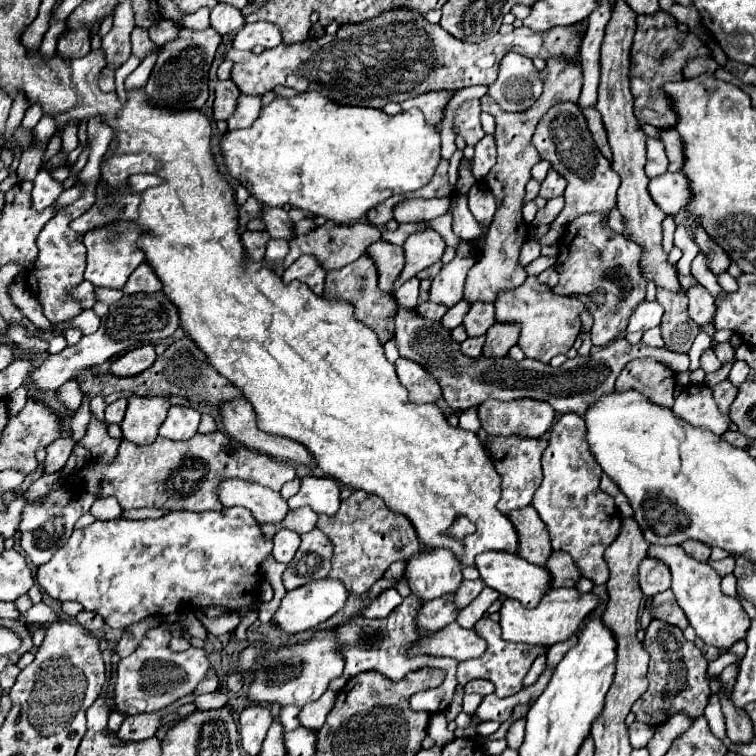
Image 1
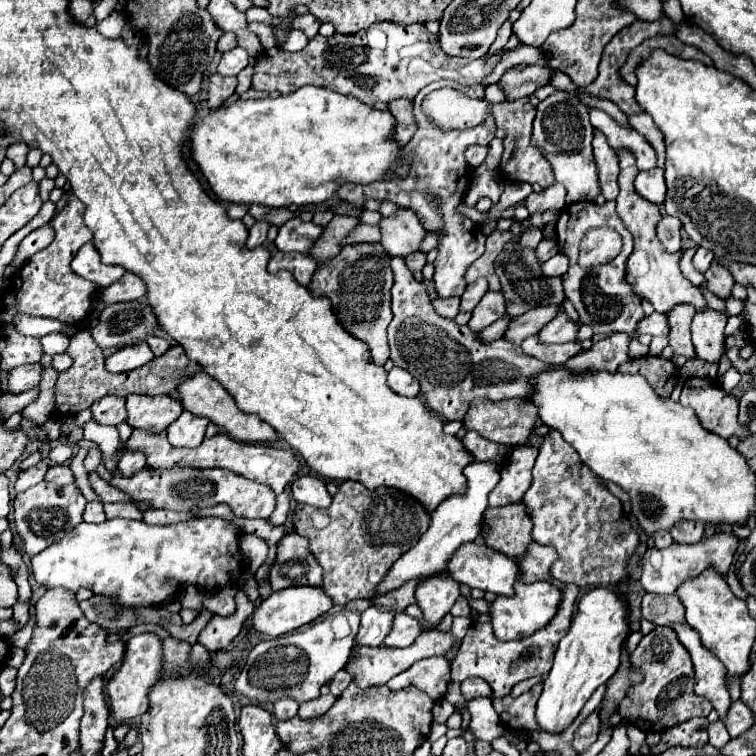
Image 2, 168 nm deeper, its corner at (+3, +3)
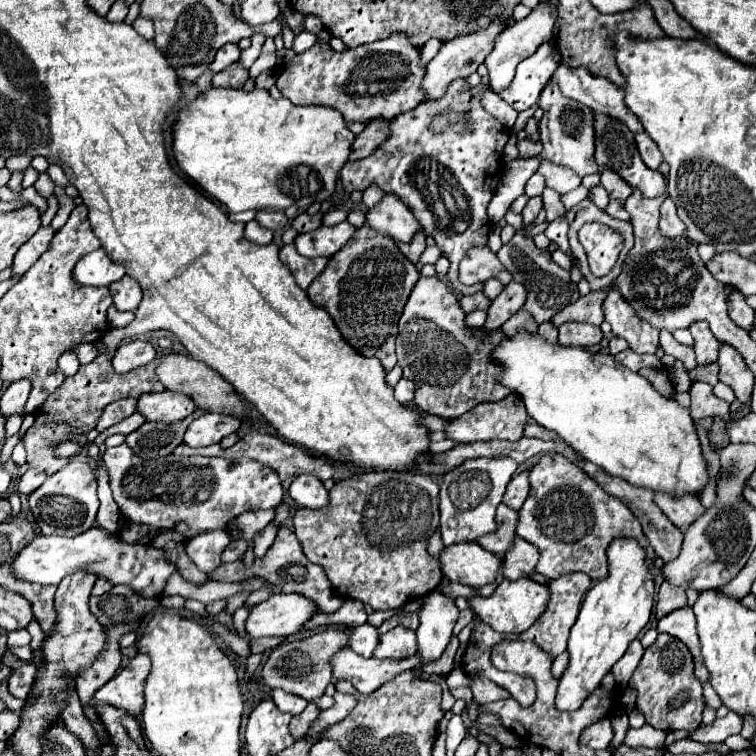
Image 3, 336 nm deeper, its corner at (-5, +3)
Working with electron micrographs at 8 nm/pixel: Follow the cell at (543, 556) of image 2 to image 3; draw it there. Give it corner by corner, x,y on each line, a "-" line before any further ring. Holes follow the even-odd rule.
516,537
514,545
502,555
502,575
506,579
520,579
534,573
534,565
538,563
538,549
534,545

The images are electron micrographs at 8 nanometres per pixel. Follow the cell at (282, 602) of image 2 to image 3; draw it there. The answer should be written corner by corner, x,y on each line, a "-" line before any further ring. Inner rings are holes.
280,593
270,595
266,601
254,605
246,619
246,633
254,639
260,637
288,637
296,633
316,613
314,601
296,595

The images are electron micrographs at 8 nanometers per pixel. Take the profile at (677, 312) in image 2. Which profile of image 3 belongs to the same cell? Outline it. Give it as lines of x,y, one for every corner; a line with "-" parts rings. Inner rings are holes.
696,321
690,327
690,333
694,335
694,351
696,351
696,361
698,365
708,365
718,361
718,347
720,341
710,333
710,327
706,325
706,321

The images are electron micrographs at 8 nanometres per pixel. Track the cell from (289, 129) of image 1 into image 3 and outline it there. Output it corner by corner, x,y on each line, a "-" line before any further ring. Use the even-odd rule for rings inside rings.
210,87
208,91
200,93
196,99
192,99
190,103
186,103
176,113
176,121
174,121
174,127
172,127
172,153
174,153
174,159
176,159
178,167
184,171
186,177
190,177
194,183
198,183
210,197
214,197
224,207
228,207
230,213
238,213
238,211
246,211
246,209
256,209
256,211
258,209
288,209
290,205
298,205
300,209
306,209
308,205
312,205
316,201
330,199
330,195
334,193
334,185
336,185
336,179
340,175
340,169
348,161
352,141
354,141
354,133
350,133
346,129
344,117
336,109
314,107
314,105
298,107
298,105
292,105
290,101
286,101
284,97
272,99
266,89
244,91
244,89
230,89
230,87
228,89

